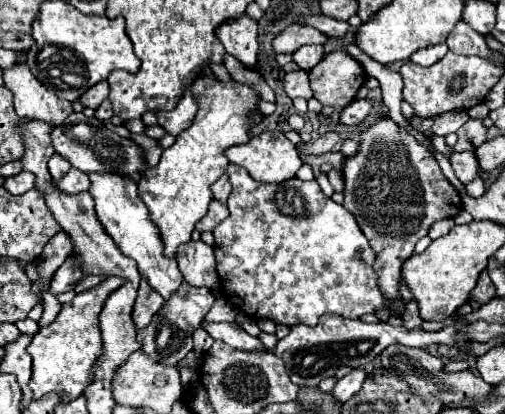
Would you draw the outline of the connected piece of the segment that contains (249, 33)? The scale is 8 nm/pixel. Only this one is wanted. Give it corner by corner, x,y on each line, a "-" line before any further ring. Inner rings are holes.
249,16
227,20
217,28
217,38
227,54
241,60
247,68
257,64
257,22

